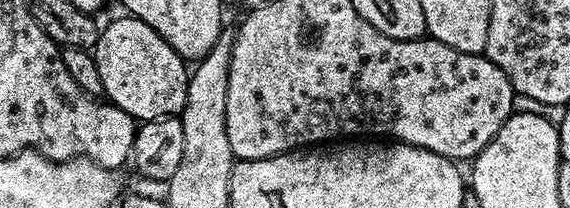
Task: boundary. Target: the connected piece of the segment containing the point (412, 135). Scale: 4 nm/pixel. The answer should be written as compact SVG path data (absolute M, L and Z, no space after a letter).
M485 54L480 55L478 71L480 71L480 89L476 105L468 105L468 109L464 107L460 115L444 119L444 123L424 123L424 119L422 121L400 119L396 133L391 133L389 138L399 143L416 145L420 149L428 149L432 153L440 153L455 161L473 160L475 155L479 155L485 149L488 141L496 137L500 125L504 125L504 121L508 121L508 117L516 111L514 87L508 81L506 74L493 61L487 59Z

